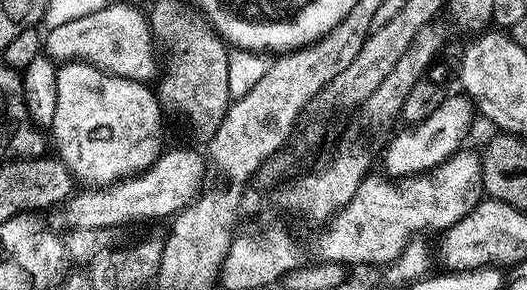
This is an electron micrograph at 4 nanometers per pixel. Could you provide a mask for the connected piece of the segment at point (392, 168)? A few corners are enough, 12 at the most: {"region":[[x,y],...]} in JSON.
{"region":[[446,98],[391,137],[382,165],[406,180],[446,162],[470,128],[469,98]]}

